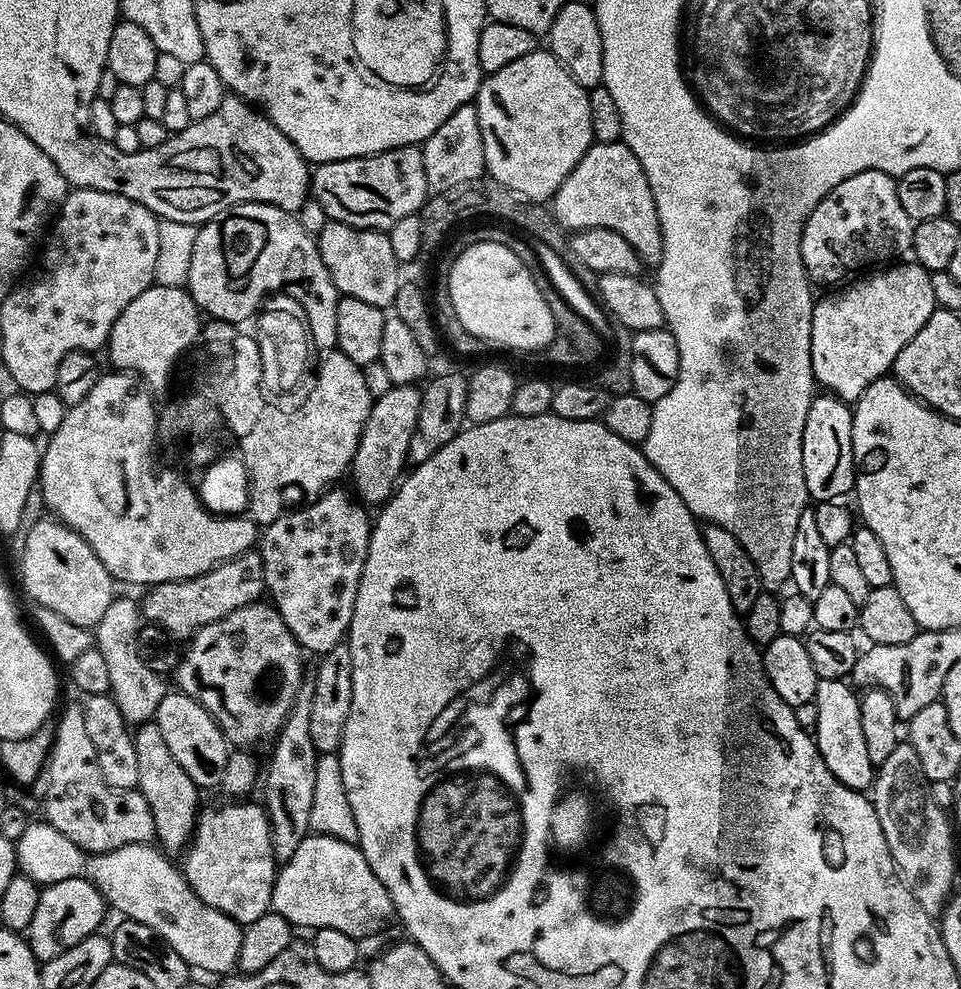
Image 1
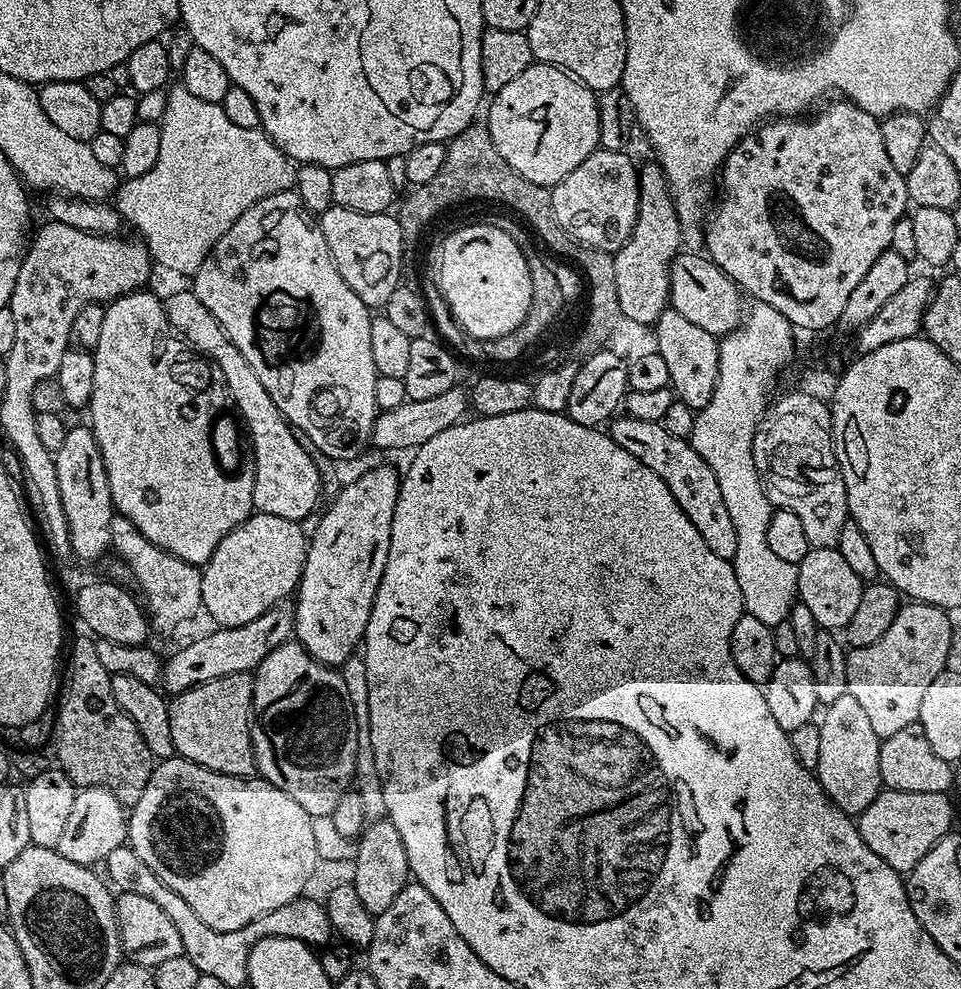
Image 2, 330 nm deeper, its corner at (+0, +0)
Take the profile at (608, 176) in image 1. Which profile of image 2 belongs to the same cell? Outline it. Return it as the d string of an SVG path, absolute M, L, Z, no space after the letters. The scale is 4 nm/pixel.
M597 147L595 152L582 162L582 166L574 166L562 182L552 185L552 205L554 206L554 218L562 226L567 236L583 244L586 248L602 250L615 254L620 247L630 238L634 230L637 212L639 210L640 182L638 179L638 164L628 157L627 151L615 152Z

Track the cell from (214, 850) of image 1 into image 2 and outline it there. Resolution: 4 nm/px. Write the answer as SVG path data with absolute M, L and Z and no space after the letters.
M175 754L167 760L159 761L153 767L150 782L146 782L146 790L142 790L138 802L131 805L127 843L138 854L138 858L142 858L142 862L146 862L146 866L150 866L150 870L154 870L154 874L158 874L158 878L162 878L162 882L166 882L166 886L174 890L174 894L179 894L191 906L194 914L198 914L198 918L202 918L206 926L214 926L214 930L223 932L242 930L242 926L262 918L262 914L270 914L270 910L278 910L278 906L286 906L286 902L294 902L294 898L305 895L307 888L304 887L311 882L312 875L316 872L316 864L318 865L318 857L314 850L312 816L306 814L306 810L302 810L302 806L298 806L298 802L294 802L290 794L278 790L278 786L269 784L263 778L218 774L214 770L206 770L194 762L183 760Z

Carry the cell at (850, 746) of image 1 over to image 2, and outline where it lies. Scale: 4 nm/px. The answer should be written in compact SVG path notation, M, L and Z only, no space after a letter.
M842 694L835 702L823 709L818 723L822 734L818 766L814 769L816 779L826 790L826 794L842 811L859 814L874 802L882 790L880 783L880 746L882 741L874 729L862 705L849 694Z

